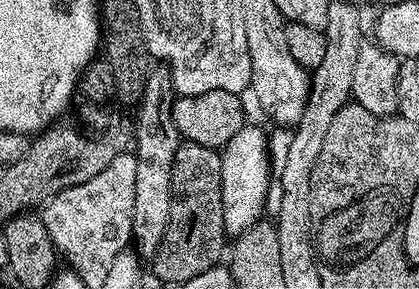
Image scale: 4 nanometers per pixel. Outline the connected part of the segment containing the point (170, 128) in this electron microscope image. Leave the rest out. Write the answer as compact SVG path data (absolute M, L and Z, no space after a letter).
M164 67L153 68L144 88L144 98L134 113L134 152L138 171L134 175L131 244L134 246L136 256L141 259L155 258L158 247L166 235L166 227L170 223L172 168L174 155L182 140L178 127L174 127L173 100L171 72Z

